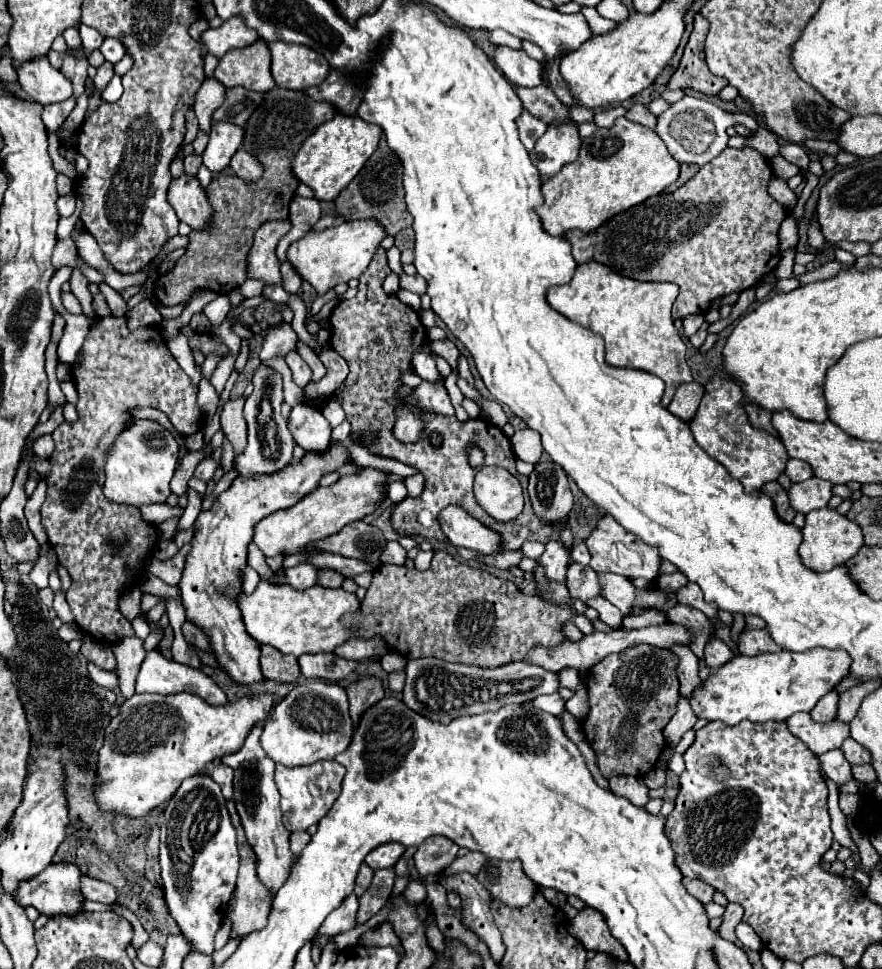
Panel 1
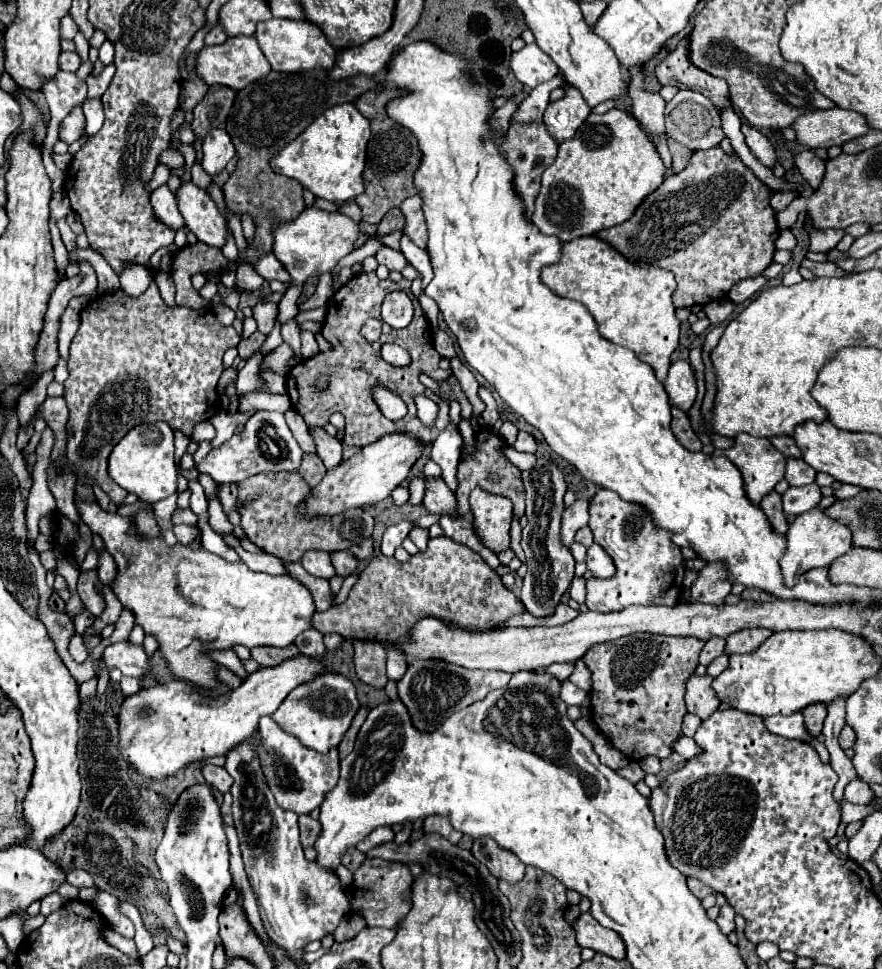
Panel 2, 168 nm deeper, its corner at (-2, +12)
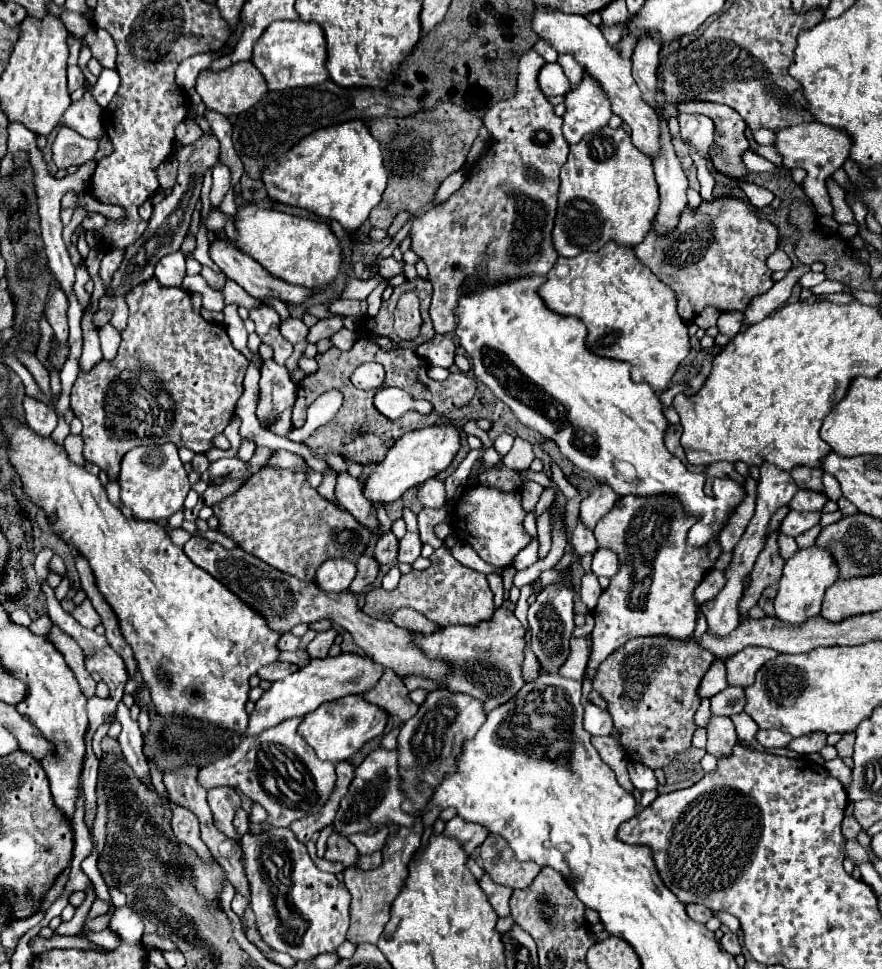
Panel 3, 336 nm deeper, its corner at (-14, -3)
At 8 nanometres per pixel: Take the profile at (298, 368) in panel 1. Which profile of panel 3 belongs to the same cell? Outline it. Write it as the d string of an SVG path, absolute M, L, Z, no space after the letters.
M288 317L288 319L280 321L280 333L282 333L284 339L288 339L292 345L296 345L296 343L300 343L300 341L306 339L308 327L300 319Z

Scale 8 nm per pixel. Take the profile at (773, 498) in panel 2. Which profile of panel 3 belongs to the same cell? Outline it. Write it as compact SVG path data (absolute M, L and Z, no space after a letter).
M774 531L768 537L764 551L758 555L758 561L754 563L750 583L744 587L744 593L740 599L740 621L744 621L748 611L758 603L764 587L774 585L782 575L784 559L778 555L778 545L776 545L778 535L780 535L780 531Z

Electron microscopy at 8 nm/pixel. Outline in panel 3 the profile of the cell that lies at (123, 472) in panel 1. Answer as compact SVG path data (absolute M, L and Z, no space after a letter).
M172 443L160 447L136 447L130 449L122 459L120 471L120 499L124 505L132 509L136 519L144 521L160 521L172 517L182 509L184 497L190 491L190 481L186 469L178 457L178 449Z

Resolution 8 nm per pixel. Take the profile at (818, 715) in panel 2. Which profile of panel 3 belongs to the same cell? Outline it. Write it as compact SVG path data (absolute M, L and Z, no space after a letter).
M804 735L800 739L792 739L792 743L788 743L786 749L794 751L794 753L818 753L822 747L826 745L826 735Z

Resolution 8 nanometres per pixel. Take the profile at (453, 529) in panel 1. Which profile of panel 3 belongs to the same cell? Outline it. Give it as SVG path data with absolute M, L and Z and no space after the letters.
M432 477L426 479L420 487L418 487L418 501L424 507L442 507L446 505L446 491L444 491L444 481Z

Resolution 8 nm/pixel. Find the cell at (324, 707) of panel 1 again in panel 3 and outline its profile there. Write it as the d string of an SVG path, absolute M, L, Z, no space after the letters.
M348 695L334 701L332 705L320 705L316 711L308 713L298 731L320 759L336 763L350 759L366 741L382 735L386 723L388 713L384 709L372 707L372 703L364 701L358 695Z

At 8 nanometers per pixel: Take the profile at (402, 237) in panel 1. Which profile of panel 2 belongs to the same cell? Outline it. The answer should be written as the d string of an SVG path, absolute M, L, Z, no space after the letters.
M393 208L390 210L384 218L381 220L380 224L377 226L378 234L389 234L394 230L403 230L405 226L405 218L399 208Z

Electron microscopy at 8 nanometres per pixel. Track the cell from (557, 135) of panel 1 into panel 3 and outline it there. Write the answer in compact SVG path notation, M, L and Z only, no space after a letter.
M588 73L582 75L582 81L576 89L564 95L564 137L568 143L578 143L584 135L608 125L612 117L610 103L602 87Z

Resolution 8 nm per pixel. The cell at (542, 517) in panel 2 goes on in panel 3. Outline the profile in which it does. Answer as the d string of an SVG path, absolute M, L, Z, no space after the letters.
M550 585L540 595L528 609L528 625L532 631L530 637L530 647L532 653L538 659L540 671L544 673L558 673L558 669L564 665L564 661L570 655L570 637L574 631L574 611L572 611L572 589L564 589L560 585Z

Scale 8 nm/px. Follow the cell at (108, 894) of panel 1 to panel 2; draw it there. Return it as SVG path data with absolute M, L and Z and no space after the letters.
M78 868L76 870L70 870L66 874L66 882L72 884L72 886L76 886L76 888L92 888L94 886L94 878L88 872L78 870Z

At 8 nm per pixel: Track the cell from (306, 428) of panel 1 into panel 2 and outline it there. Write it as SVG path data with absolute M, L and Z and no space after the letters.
M312 426L310 436L314 438L316 454L322 458L326 468L334 468L342 462L342 444L336 438L332 438L322 426Z

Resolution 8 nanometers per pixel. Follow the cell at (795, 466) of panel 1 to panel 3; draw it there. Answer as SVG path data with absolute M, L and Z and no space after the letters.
M800 489L794 495L794 499L788 503L788 507L792 511L822 511L826 501L828 499L824 495L820 495L820 493L816 493L816 491L804 491L804 489Z

